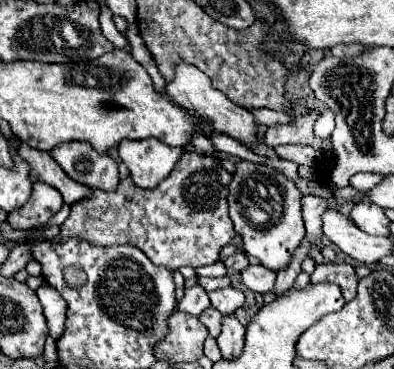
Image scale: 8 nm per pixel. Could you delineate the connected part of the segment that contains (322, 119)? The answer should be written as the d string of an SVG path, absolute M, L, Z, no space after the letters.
M326 109L326 113L324 113L324 115L320 115L320 117L318 117L318 121L314 123L314 135L316 135L316 137L320 137L320 139L330 139L332 129L334 129L332 113L328 113L328 109Z

